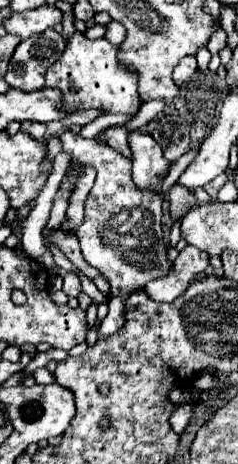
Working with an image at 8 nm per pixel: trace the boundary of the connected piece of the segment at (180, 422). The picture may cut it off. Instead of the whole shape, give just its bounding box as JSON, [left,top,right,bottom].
[169,404,195,435]

